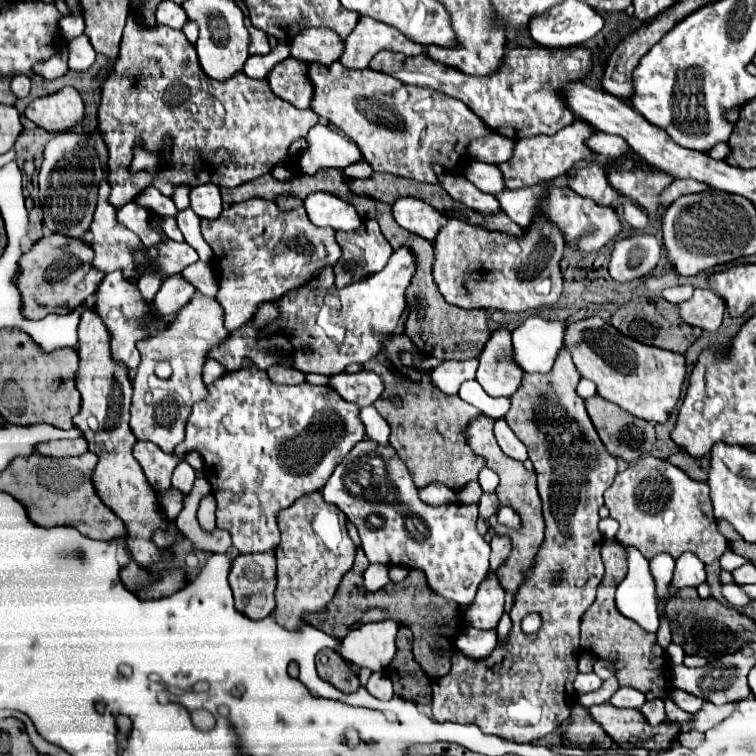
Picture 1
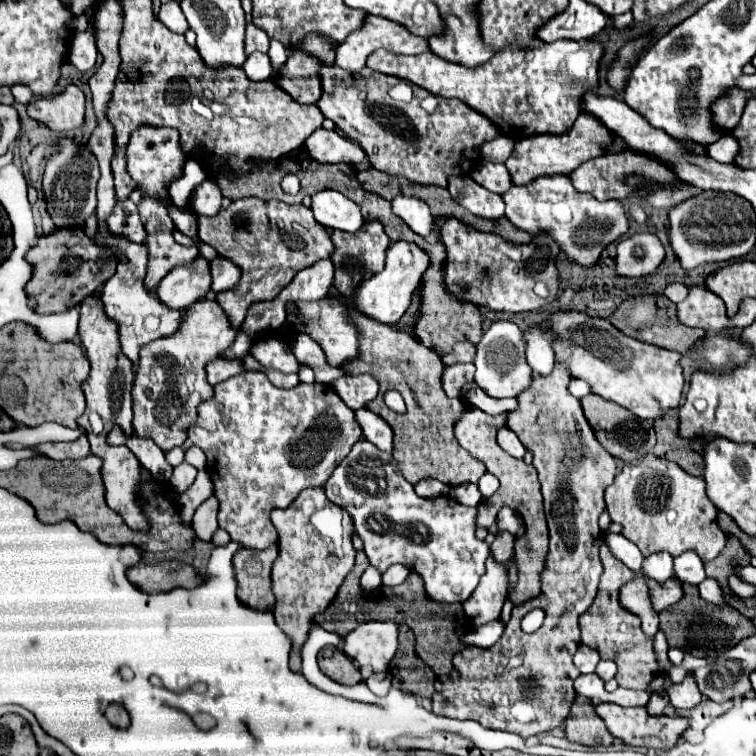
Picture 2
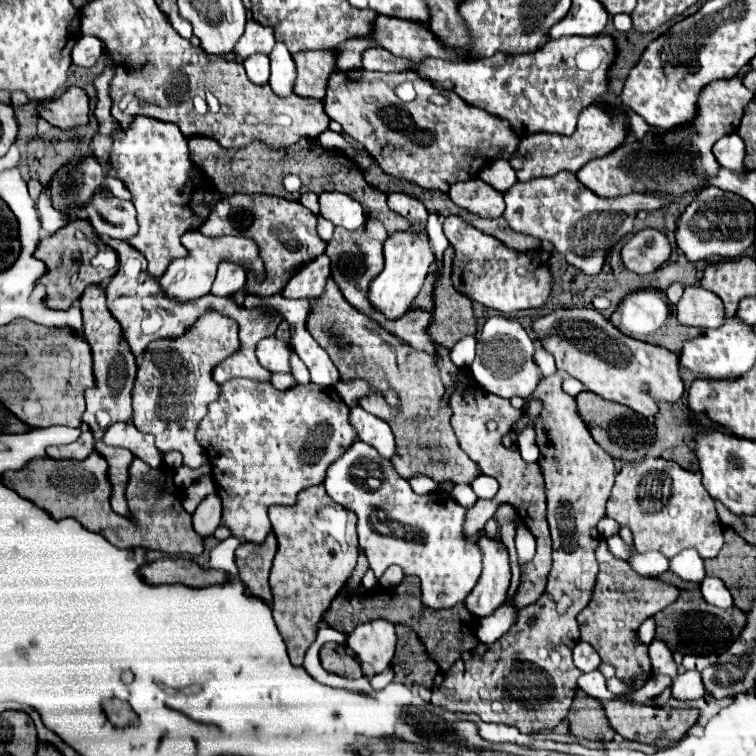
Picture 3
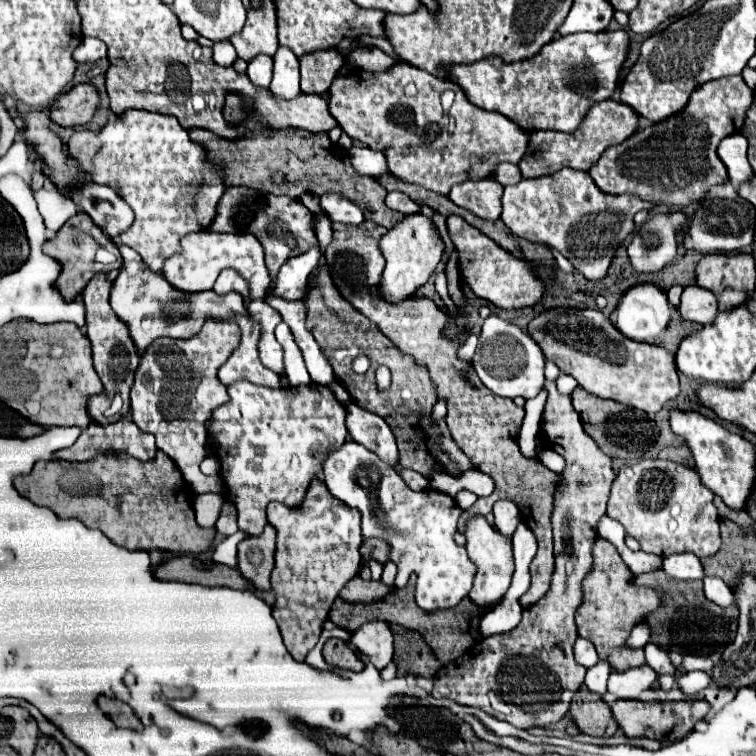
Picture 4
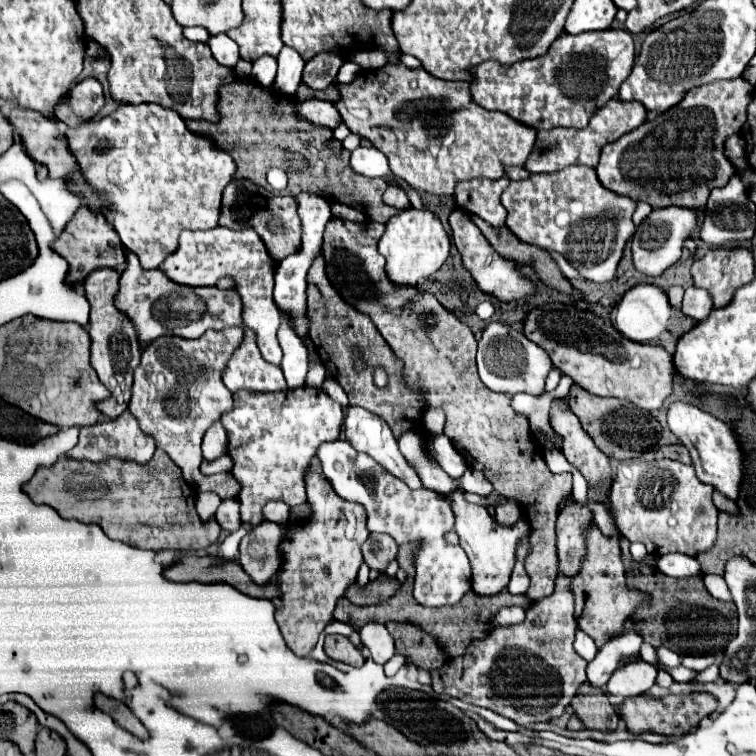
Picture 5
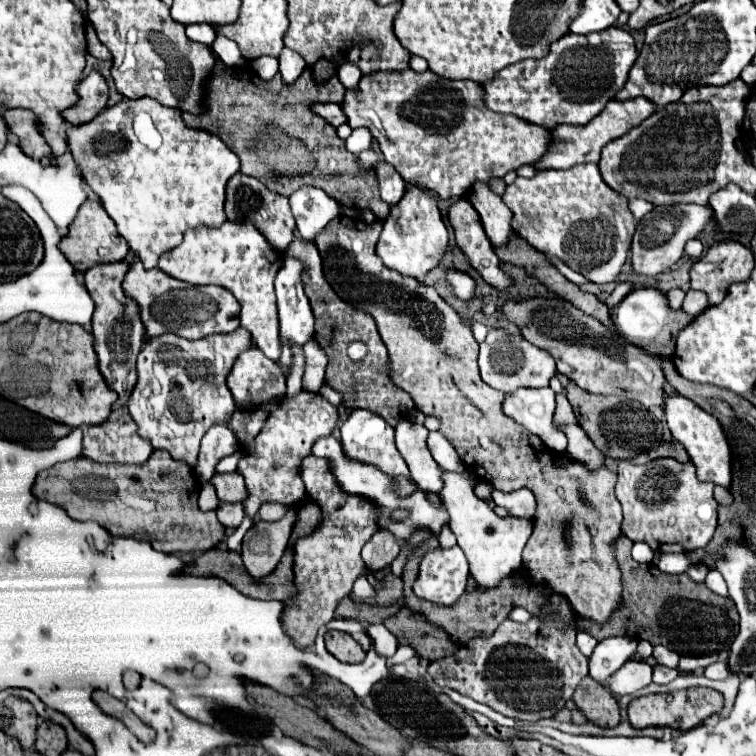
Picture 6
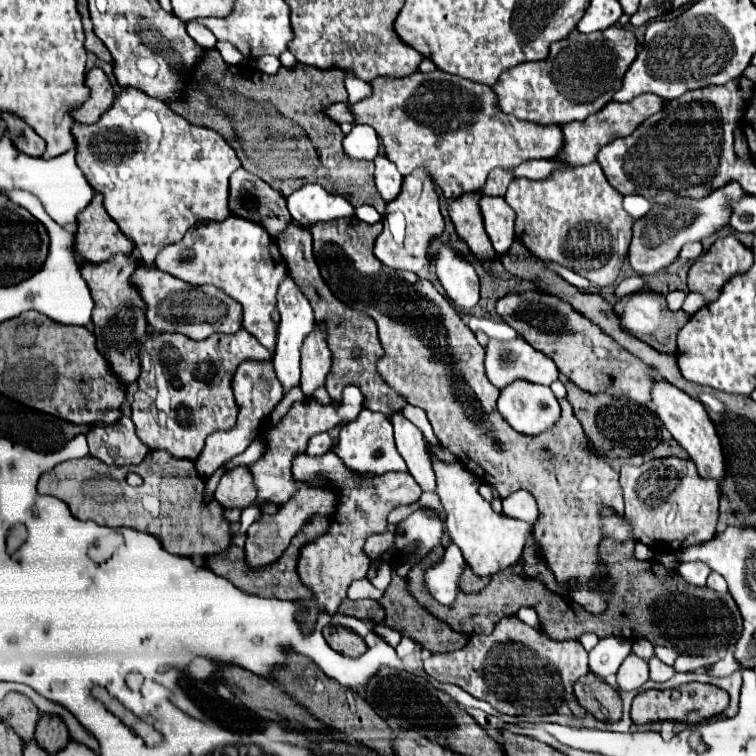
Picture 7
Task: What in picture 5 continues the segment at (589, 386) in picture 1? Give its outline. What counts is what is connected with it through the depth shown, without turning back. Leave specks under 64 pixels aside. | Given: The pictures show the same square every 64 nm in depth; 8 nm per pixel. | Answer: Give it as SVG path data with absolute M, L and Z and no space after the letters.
M563 375L557 388L551 392L544 392L540 396L530 396L530 394L522 392L522 394L512 396L512 408L528 420L530 430L536 438L552 440L554 432L548 424L552 402L556 398L566 398L569 394L569 385L572 384L574 384L573 380Z

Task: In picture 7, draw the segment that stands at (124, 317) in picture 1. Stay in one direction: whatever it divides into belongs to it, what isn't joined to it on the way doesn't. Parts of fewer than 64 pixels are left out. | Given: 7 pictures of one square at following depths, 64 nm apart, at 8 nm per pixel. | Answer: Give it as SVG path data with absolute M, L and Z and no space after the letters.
M138 266L132 280L148 306L146 320L156 332L182 332L188 338L204 340L214 332L234 334L242 330L242 306L214 286L190 286L154 266Z

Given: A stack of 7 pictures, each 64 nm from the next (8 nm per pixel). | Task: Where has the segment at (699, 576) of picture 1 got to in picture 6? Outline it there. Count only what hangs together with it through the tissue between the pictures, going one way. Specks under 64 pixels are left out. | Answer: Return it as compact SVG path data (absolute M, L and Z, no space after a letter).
M660 554L656 566L668 574L682 574L690 566L690 560L686 554Z

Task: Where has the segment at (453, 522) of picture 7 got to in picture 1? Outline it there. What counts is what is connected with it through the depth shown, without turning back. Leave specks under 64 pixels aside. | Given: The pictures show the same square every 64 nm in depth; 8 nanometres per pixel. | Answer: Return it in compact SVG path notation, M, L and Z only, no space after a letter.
M490 572L482 584L478 586L476 598L470 606L466 606L466 620L474 628L496 628L502 612L504 612L504 588L498 584L498 576Z

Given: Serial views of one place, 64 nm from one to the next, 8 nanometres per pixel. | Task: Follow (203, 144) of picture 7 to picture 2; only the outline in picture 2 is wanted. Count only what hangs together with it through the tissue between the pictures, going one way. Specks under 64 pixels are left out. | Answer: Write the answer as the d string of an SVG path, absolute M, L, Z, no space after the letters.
M138 126L126 144L126 170L130 178L138 184L142 192L142 200L138 204L138 212L142 224L146 228L146 242L148 248L148 272L146 272L146 288L156 288L158 282L176 266L186 264L198 256L198 250L180 246L174 240L174 222L170 218L170 184L182 178L182 170L186 164L186 152L180 146L180 134L176 128L156 128L156 126Z

